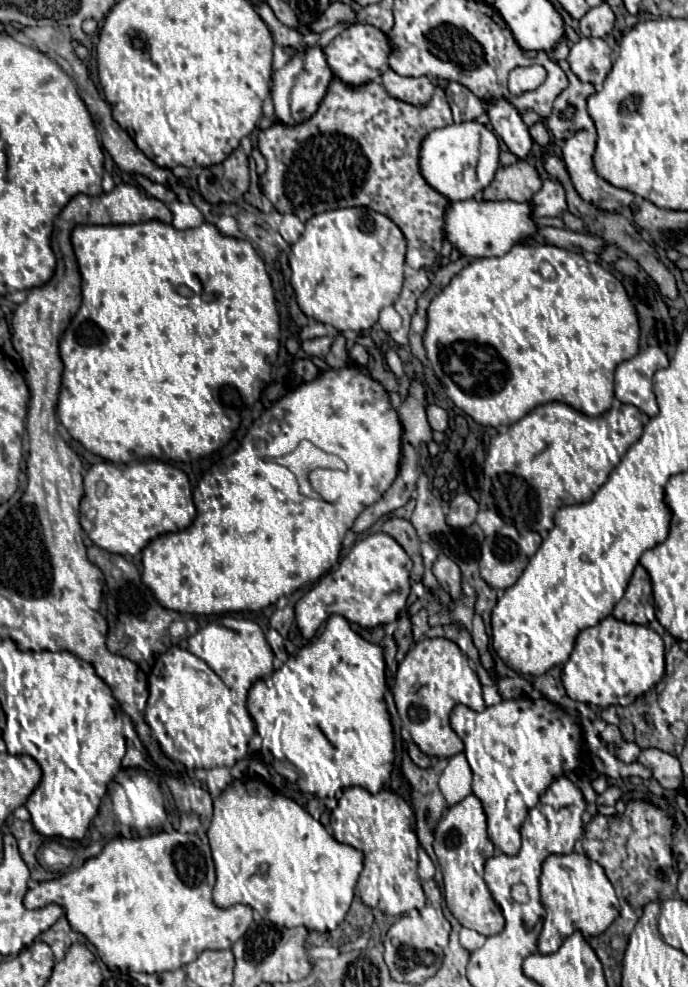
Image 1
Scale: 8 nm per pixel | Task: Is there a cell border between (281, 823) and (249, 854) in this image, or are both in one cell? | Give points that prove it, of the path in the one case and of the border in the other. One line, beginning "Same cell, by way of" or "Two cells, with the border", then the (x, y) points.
Same cell, by way of (260, 858)

